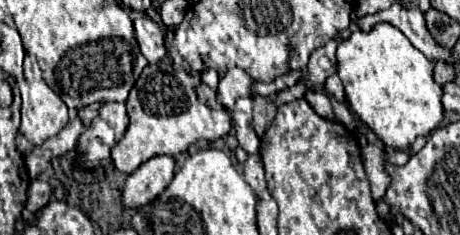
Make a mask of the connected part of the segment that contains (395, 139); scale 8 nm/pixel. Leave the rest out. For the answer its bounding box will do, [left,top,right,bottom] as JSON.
[337,24,443,150]

